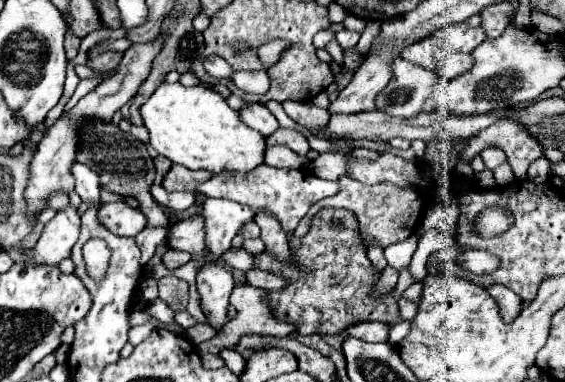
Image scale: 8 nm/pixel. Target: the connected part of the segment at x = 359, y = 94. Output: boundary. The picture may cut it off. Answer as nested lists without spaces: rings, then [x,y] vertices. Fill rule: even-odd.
[[[382,48],[380,52],[368,56],[362,66],[354,72],[352,82],[340,92],[340,96],[330,104],[330,112],[346,112],[356,114],[362,110],[376,110],[376,94],[388,84],[392,78],[390,64],[392,56],[388,48]]]

